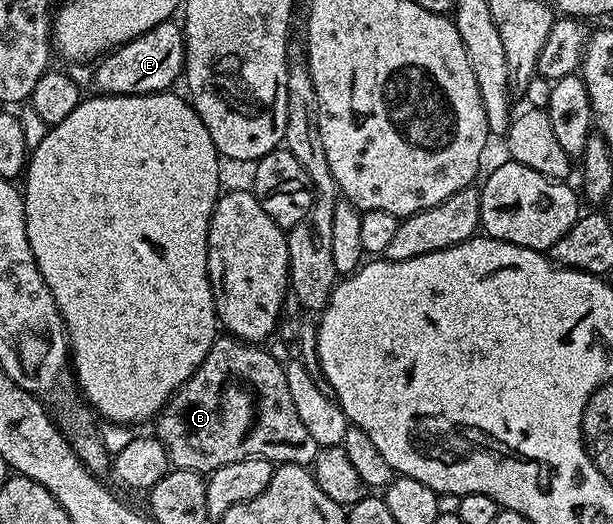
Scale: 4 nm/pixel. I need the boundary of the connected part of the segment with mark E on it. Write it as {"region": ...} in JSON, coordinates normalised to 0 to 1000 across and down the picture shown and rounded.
{"region":[[[287,40],[259,44],[212,80],[178,95],[162,120],[155,172],[165,181],[256,181],[259,174],[276,172],[300,139],[299,50]]]}

